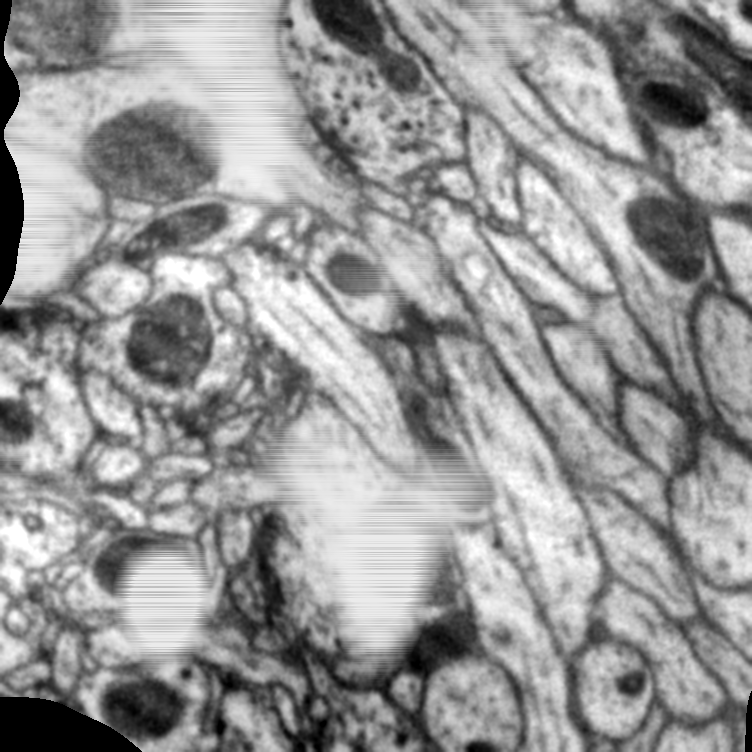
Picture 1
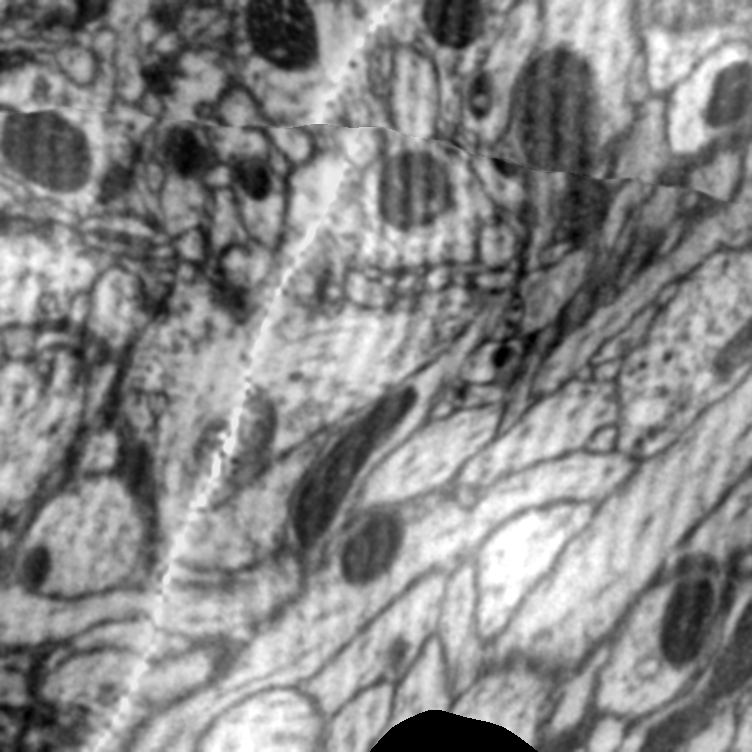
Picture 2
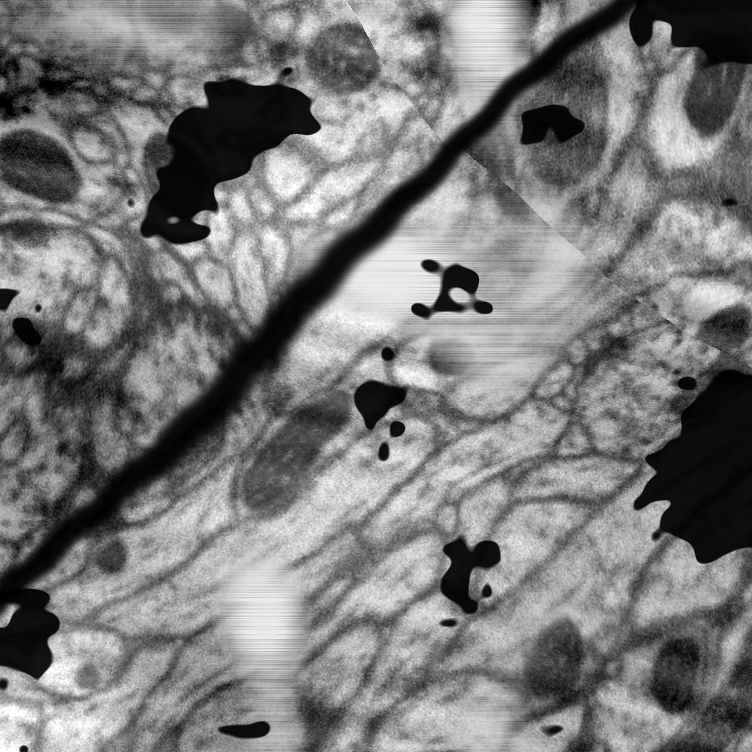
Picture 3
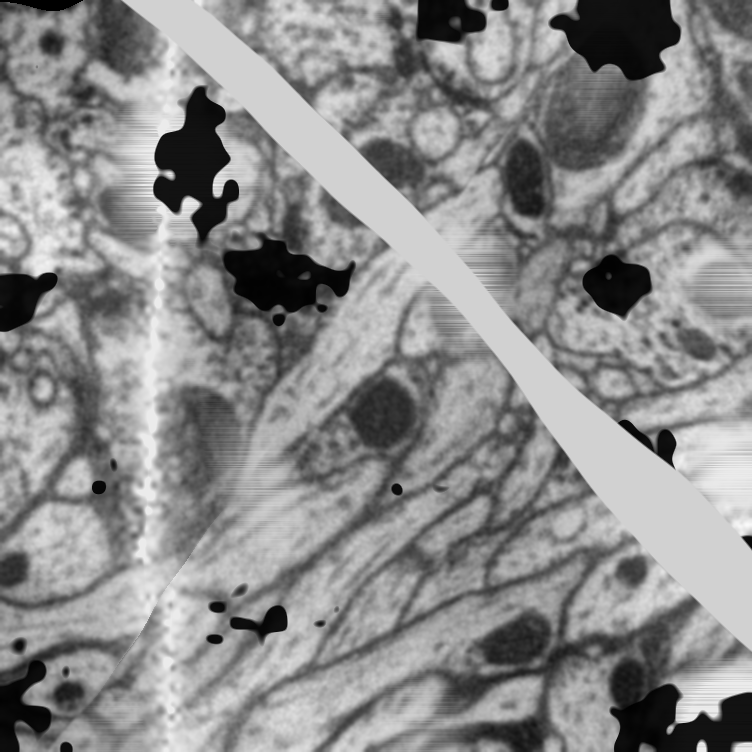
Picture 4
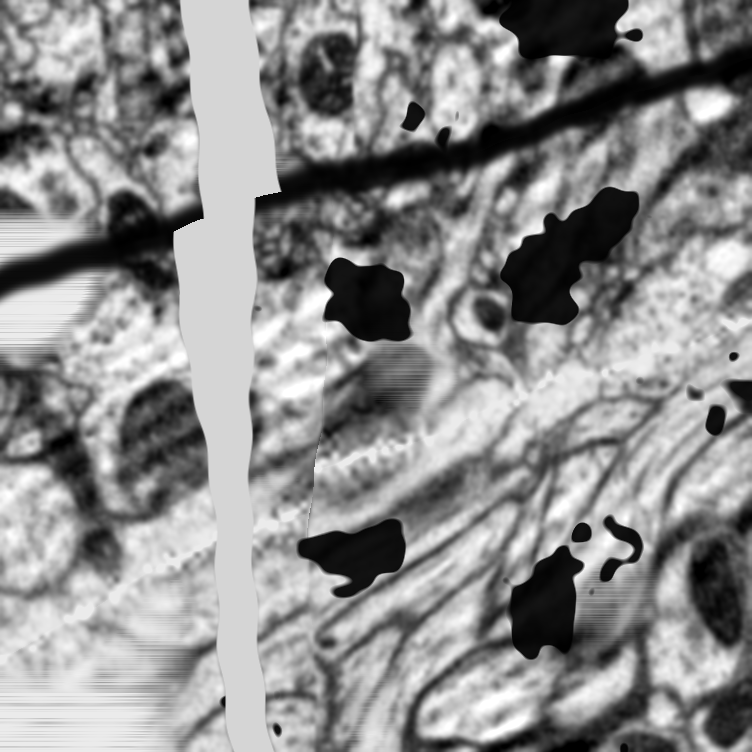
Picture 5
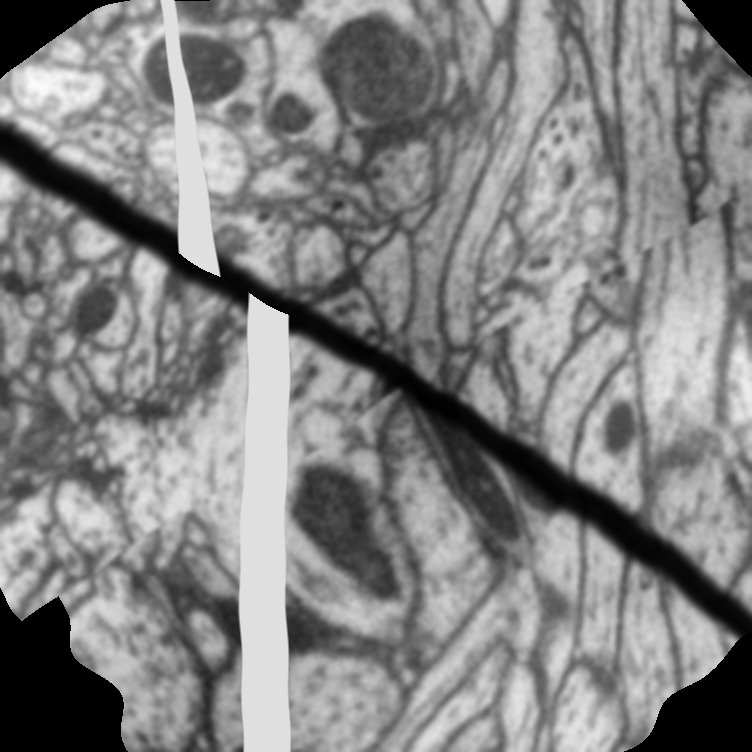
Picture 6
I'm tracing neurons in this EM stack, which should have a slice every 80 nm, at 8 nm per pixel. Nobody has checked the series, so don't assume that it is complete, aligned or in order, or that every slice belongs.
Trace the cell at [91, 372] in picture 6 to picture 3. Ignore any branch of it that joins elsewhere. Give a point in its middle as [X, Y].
[222, 224]

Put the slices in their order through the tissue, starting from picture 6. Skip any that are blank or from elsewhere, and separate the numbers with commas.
6, 2, 5, 3, 1, 4

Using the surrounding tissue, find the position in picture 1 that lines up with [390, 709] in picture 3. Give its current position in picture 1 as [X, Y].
[720, 401]

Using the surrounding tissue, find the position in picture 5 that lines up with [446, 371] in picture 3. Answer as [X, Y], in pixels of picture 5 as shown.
[490, 327]

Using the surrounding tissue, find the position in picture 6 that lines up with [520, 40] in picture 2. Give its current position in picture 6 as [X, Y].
[293, 45]

